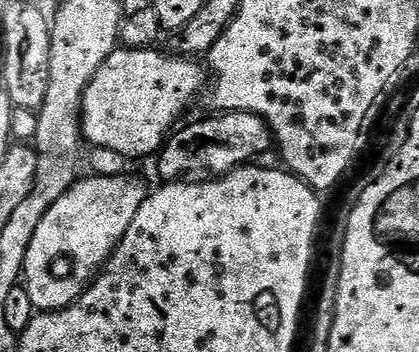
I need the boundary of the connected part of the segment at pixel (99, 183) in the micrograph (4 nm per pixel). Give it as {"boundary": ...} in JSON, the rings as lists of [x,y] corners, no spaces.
{"boundary":[[[89,176],[78,179],[51,210],[39,222],[39,230],[35,230],[35,238],[31,238],[31,246],[27,246],[23,287],[31,294],[31,302],[37,312],[57,312],[60,308],[71,306],[89,287],[97,273],[105,266],[106,260],[112,256],[119,241],[125,237],[135,214],[145,207],[147,191],[145,184],[137,176]]]}

